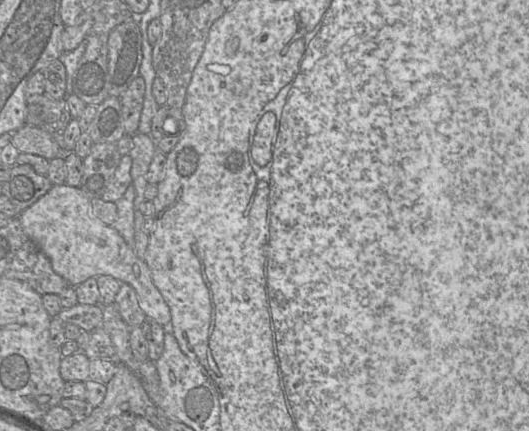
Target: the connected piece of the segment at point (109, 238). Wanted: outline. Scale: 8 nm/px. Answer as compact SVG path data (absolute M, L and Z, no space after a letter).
M65 183L53 185L18 217L23 231L48 257L53 270L69 285L78 286L89 278L111 276L135 290L147 320L154 320L168 330L170 309L155 286L145 260L136 254L112 225L106 225L94 217L90 201L79 187Z

